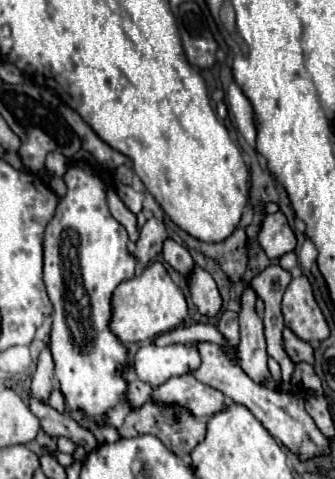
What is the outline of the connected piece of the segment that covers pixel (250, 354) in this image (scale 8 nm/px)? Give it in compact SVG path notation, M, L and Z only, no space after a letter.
M245 288L241 296L241 342L237 348L237 364L243 372L257 384L269 386L271 372L267 368L267 352L265 352L265 336L263 336L263 322L255 314L255 292Z

